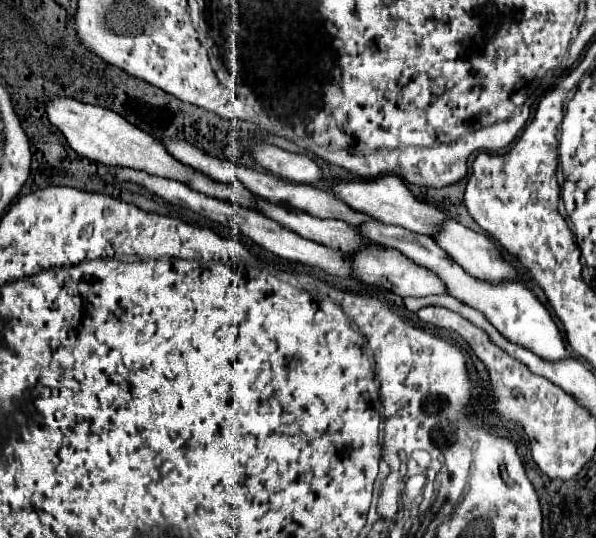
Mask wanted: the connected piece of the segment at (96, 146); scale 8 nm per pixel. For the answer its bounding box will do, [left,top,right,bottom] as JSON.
[46,98,256,210]

